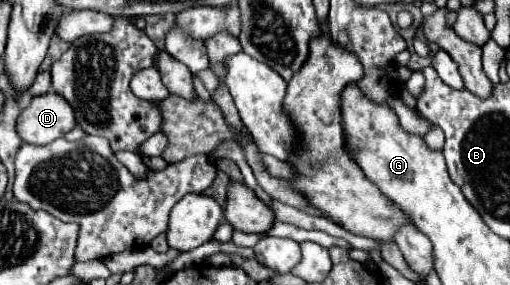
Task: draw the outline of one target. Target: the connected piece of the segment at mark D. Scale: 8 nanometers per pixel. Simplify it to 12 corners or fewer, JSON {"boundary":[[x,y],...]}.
{"boundary":[[57,93],[31,99],[17,119],[23,143],[47,145],[75,127]]}

